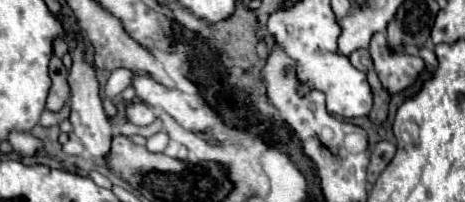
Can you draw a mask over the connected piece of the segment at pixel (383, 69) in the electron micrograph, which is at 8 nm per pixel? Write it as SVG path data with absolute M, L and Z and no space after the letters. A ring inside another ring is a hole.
M376 33L372 37L368 49L372 53L376 73L384 89L390 91L392 95L410 87L418 79L418 75L424 71L424 61L420 57L414 57L402 51L390 53L386 37L382 33Z

